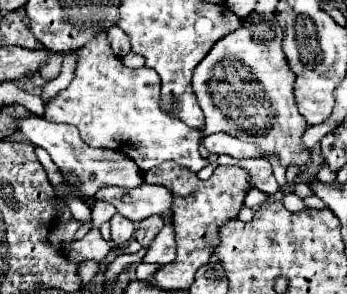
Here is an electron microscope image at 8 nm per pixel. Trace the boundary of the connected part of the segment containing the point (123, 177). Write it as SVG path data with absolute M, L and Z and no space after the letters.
M29 113L27 117L17 117L17 133L21 133L31 145L43 147L53 163L63 171L63 173L75 173L81 181L81 191L85 197L93 197L101 187L105 185L119 185L119 187L137 187L143 183L143 171L133 163L133 159L129 159L127 155L121 155L119 151L111 151L111 149L93 149L89 147L77 127L69 125L69 123L49 123L43 117Z

